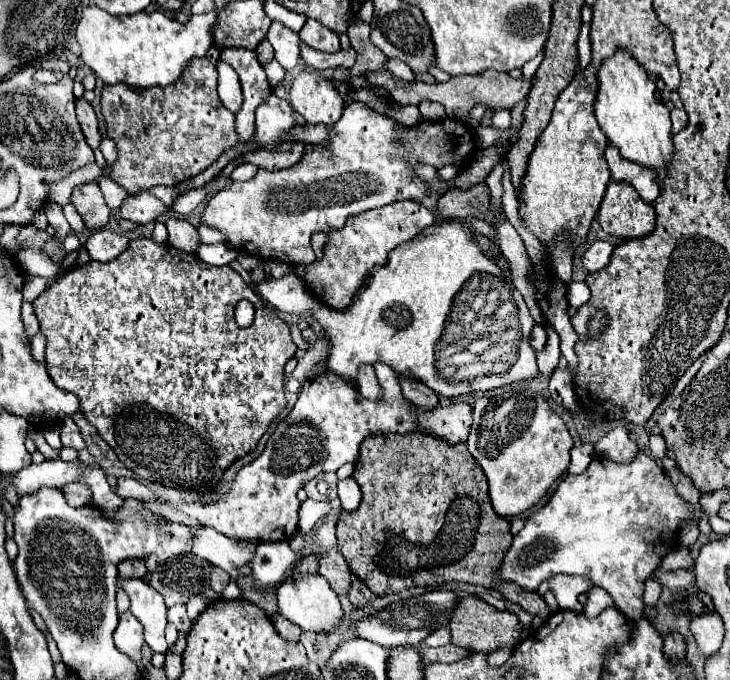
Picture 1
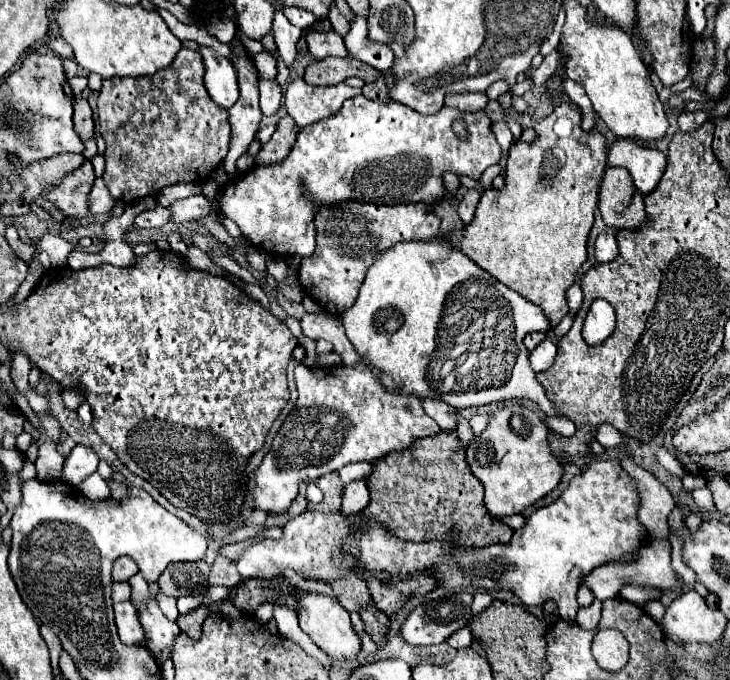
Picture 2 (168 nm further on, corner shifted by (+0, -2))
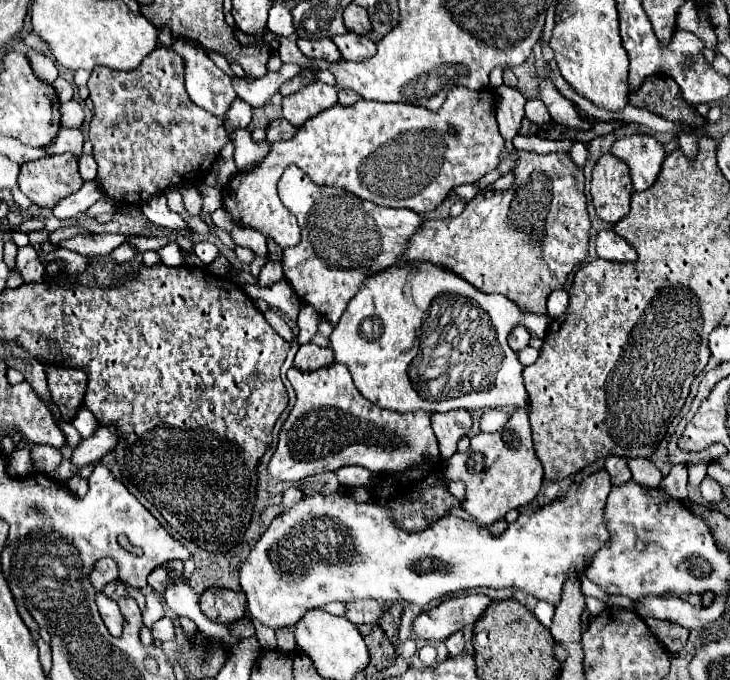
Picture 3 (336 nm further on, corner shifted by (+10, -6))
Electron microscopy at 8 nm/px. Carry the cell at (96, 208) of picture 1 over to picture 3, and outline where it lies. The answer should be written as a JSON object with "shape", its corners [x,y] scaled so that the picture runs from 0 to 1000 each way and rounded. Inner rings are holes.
{"shape":[[[75,226],[34,238],[26,250],[26,279],[53,303],[73,306],[84,291],[105,282],[114,262],[105,250],[105,229]]]}

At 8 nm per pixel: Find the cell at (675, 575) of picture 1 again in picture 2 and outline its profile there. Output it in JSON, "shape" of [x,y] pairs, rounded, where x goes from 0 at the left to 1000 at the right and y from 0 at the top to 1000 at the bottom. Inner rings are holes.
{"shape":[[[892,794],[889,803],[881,803],[875,826],[867,829],[834,829],[826,835],[812,838],[810,844],[804,844],[801,850],[796,850],[796,859],[804,859],[807,868],[815,874],[818,882],[832,882],[832,879],[842,879],[848,876],[848,868],[856,859],[870,859],[870,862],[889,862],[889,865],[900,865],[900,868],[927,868],[933,865],[933,853],[927,847],[927,841],[919,832],[919,803],[914,794]]]}

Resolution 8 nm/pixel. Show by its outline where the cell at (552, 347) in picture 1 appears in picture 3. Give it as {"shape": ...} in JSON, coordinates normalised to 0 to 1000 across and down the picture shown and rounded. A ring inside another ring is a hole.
{"shape":[[[722,509],[722,512],[716,512],[714,518],[708,518],[708,526],[711,526],[711,532],[714,532],[716,538],[725,538],[725,535],[730,535],[730,532],[738,526],[738,515]]]}

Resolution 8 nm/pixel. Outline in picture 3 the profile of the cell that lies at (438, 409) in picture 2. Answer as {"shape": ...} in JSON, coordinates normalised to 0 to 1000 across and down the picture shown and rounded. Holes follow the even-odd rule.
{"shape":[[[615,603],[610,609],[593,609],[590,624],[601,647],[601,662],[607,676],[626,665],[626,650],[642,638],[648,626],[645,603]]]}

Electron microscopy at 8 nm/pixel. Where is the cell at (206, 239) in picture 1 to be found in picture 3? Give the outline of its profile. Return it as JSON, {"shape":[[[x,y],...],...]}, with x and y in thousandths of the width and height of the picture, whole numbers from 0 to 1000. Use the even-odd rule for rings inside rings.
{"shape":[[[300,303],[300,306],[289,315],[289,324],[292,324],[292,329],[297,329],[297,332],[300,332],[300,335],[305,335],[305,338],[316,338],[316,335],[322,332],[322,326],[319,326],[316,315],[314,315],[305,303]]]}

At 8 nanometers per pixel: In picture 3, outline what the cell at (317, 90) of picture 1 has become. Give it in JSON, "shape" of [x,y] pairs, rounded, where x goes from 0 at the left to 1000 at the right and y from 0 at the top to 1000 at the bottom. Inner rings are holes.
{"shape":[[[429,121],[415,126],[410,135],[388,144],[388,174],[401,185],[415,185],[423,174],[462,153],[459,126]]]}

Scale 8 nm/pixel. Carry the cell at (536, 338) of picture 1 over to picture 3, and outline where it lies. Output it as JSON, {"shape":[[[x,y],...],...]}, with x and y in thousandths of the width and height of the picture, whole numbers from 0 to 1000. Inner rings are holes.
{"shape":[[[705,479],[700,488],[697,488],[697,497],[695,497],[695,503],[697,503],[697,509],[705,515],[705,518],[711,518],[711,515],[716,515],[722,506],[725,506],[725,488],[722,488],[722,482],[719,479]]]}

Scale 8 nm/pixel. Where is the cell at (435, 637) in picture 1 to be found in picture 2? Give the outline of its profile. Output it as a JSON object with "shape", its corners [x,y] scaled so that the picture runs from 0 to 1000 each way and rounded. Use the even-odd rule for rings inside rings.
{"shape":[[[637,921],[626,929],[621,929],[615,938],[612,938],[612,947],[621,950],[621,953],[642,953],[645,950],[645,926]]]}

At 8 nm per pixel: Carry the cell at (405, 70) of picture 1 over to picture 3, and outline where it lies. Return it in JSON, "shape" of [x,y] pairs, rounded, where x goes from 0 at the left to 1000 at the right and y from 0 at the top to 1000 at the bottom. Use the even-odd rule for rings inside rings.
{"shape":[[[484,47],[456,53],[456,62],[464,71],[470,88],[495,88],[514,79],[514,62],[500,53],[489,53]]]}

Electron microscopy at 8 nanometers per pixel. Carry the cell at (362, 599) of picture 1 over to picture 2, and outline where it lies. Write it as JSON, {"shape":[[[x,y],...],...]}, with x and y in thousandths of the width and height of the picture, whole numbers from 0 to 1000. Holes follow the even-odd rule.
{"shape":[[[505,885],[500,894],[495,894],[492,903],[495,903],[495,912],[500,915],[500,929],[511,938],[514,947],[525,947],[527,932],[530,932],[530,915],[533,915],[530,903],[516,897],[511,885]]]}

